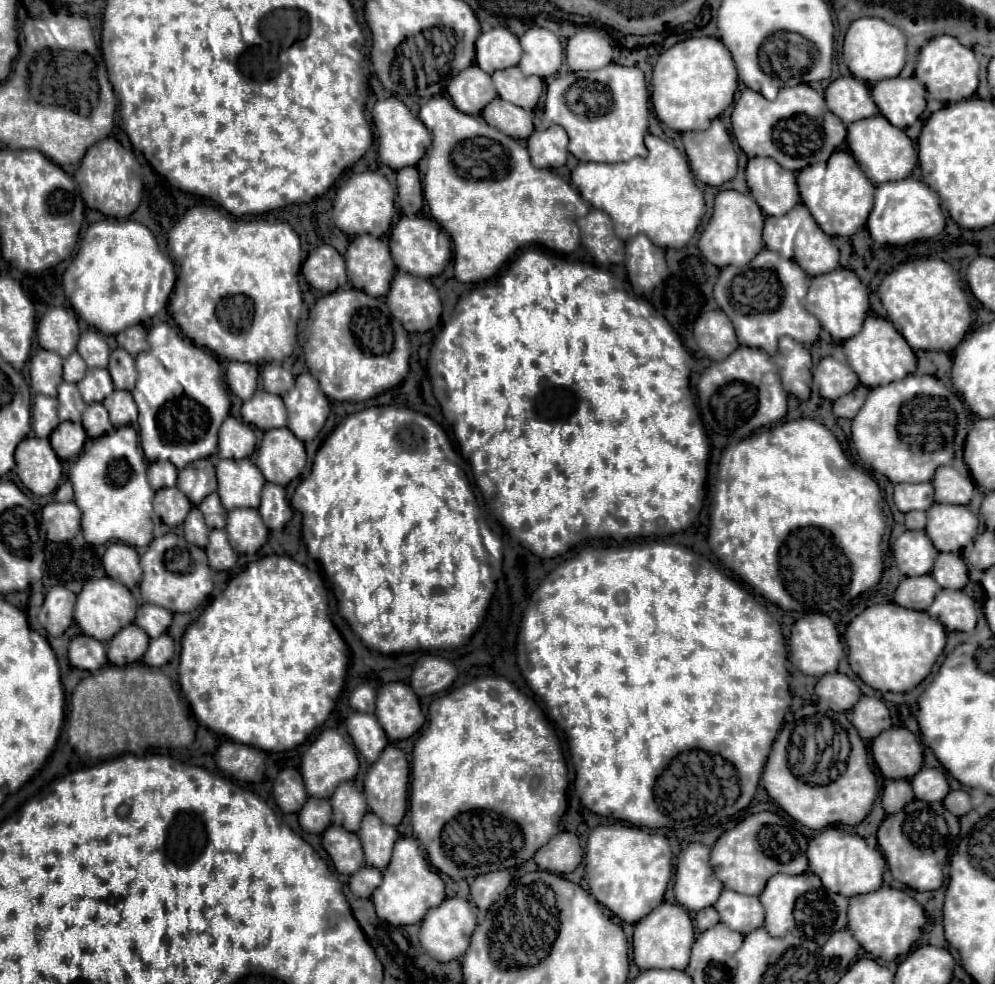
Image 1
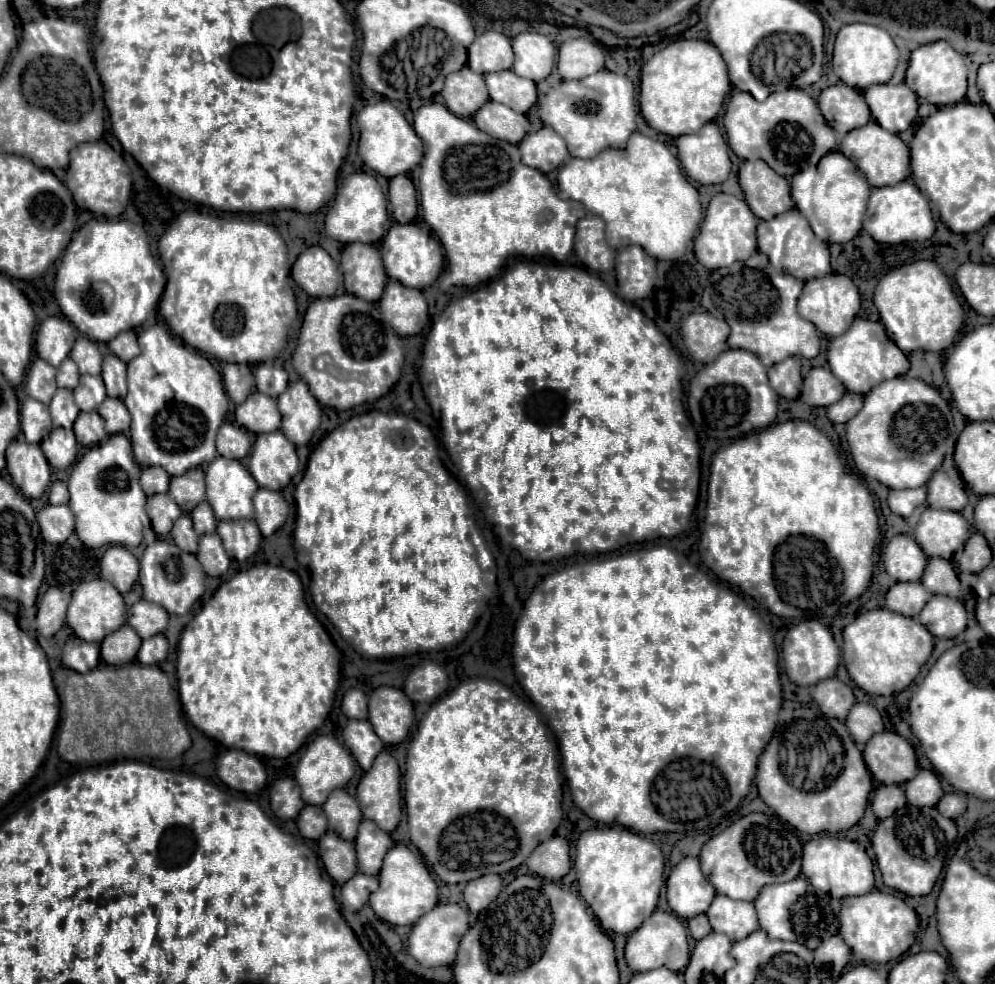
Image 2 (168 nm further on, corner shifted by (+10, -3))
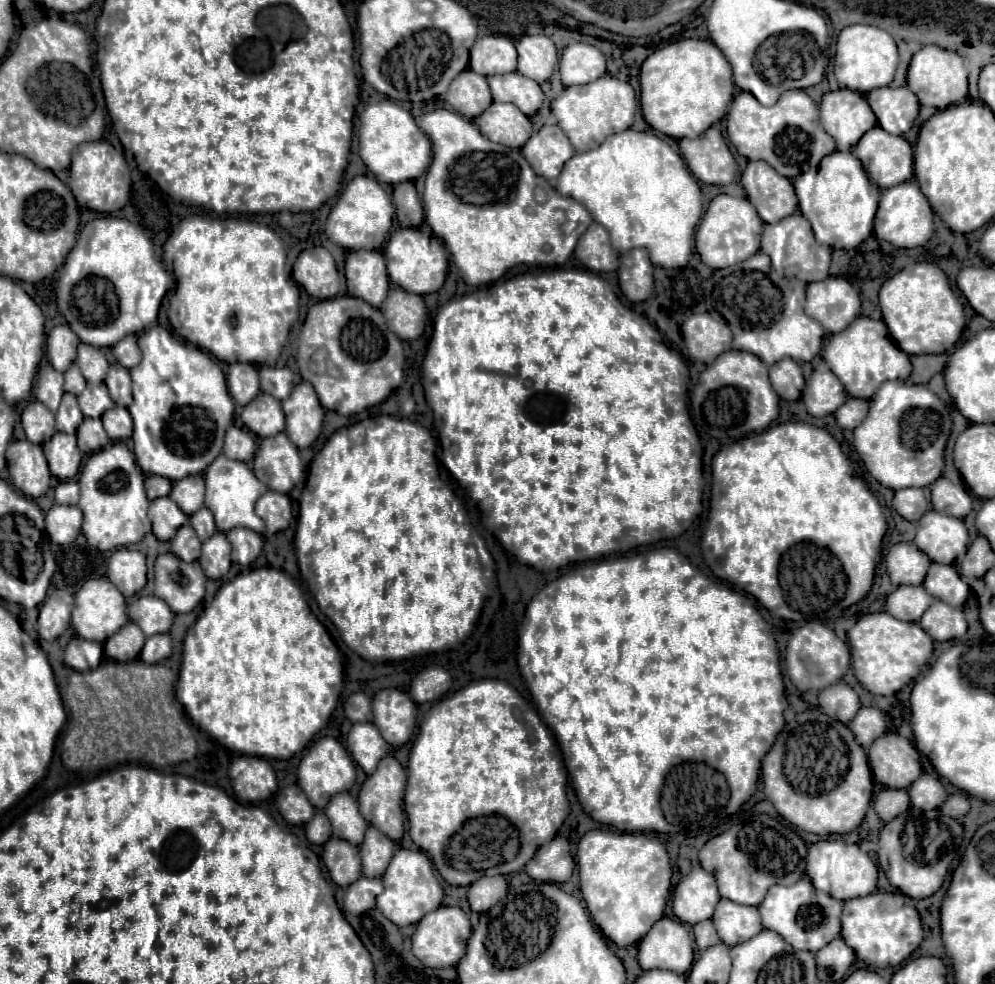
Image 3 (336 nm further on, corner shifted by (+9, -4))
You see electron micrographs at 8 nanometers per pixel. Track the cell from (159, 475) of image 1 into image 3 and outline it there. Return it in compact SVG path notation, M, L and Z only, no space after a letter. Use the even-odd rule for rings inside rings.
M146 476L144 486L146 486L146 494L150 500L160 498L160 496L168 496L172 490L172 482L162 476Z

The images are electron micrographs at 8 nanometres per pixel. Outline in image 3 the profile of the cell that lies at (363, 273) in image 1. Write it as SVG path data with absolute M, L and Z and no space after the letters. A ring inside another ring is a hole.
M376 250L350 252L346 258L346 280L350 296L362 298L370 306L378 308L384 302L390 288L382 252Z

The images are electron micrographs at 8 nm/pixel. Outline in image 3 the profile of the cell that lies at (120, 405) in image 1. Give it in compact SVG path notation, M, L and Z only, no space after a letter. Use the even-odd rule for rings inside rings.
M110 408L102 416L102 422L110 440L126 440L132 436L132 418L126 408Z

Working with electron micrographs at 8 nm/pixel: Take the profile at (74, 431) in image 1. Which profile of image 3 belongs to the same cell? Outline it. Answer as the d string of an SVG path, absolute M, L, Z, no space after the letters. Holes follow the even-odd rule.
M56 432L54 438L50 438L44 444L44 454L46 454L52 476L60 480L68 480L78 474L82 464L82 452L76 446L74 434Z

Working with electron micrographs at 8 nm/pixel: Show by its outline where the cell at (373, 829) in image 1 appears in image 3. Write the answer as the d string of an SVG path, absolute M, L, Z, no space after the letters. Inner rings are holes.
M370 826L366 830L364 844L360 846L362 874L368 878L380 878L386 872L386 866L390 864L394 848L396 844L388 836L384 836L378 828Z

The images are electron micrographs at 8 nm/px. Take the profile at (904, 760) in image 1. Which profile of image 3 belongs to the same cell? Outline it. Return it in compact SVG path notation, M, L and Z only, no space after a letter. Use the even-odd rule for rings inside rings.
M888 732L874 740L868 750L868 762L874 778L888 788L908 788L920 774L920 754L910 740Z

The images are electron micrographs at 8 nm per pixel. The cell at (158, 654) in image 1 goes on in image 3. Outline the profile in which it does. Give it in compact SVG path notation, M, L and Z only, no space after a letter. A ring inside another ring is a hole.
M154 634L146 638L146 644L142 648L140 658L148 664L156 664L172 654L172 638L170 634Z

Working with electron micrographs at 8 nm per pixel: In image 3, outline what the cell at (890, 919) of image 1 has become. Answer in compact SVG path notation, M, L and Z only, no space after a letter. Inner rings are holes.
M874 892L864 898L844 902L842 910L842 938L854 948L856 958L872 968L888 968L902 964L922 942L924 930L914 906L906 902L904 894Z

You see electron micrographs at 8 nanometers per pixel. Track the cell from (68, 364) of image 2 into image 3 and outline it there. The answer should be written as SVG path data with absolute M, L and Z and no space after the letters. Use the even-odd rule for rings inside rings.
M72 364L70 370L64 372L64 392L78 396L78 394L82 394L84 388L86 388L86 380L82 378L82 372L78 370L76 364Z

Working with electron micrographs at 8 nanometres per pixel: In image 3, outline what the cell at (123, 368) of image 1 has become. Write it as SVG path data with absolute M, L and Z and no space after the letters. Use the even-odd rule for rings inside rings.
M114 364L110 366L110 372L108 372L108 378L106 378L106 386L110 390L110 396L112 400L118 404L118 406L130 406L132 402L132 390L130 390L130 372L126 368L122 368L120 364Z

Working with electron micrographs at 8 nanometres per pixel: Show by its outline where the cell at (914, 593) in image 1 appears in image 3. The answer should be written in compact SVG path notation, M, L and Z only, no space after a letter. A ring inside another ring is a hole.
M898 586L886 598L886 612L898 620L918 622L920 616L928 610L930 602L934 602L934 598L926 594L924 586Z

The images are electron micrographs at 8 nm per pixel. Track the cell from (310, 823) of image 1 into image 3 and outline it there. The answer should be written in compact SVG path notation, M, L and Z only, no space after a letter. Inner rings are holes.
M316 812L314 818L306 824L306 838L312 844L326 844L330 838L330 822L324 816L324 812Z

